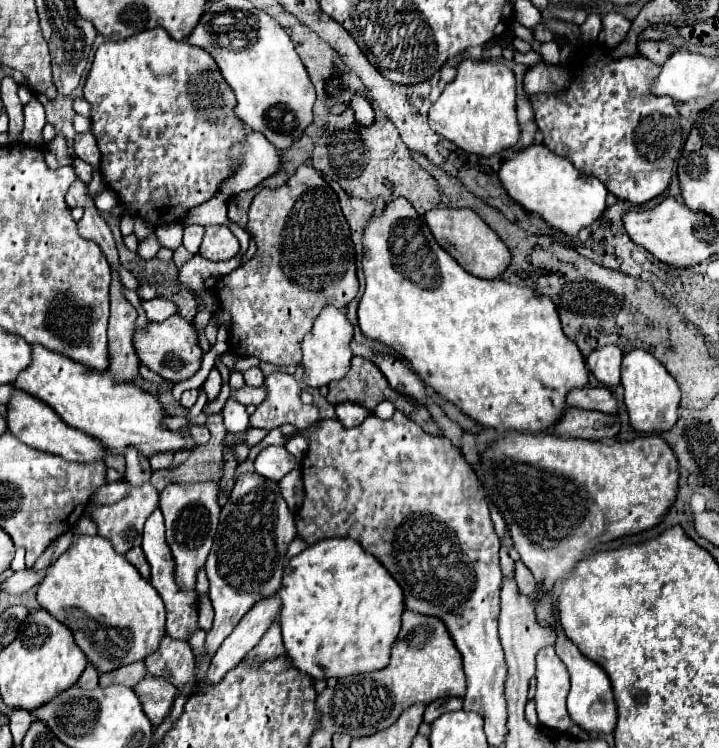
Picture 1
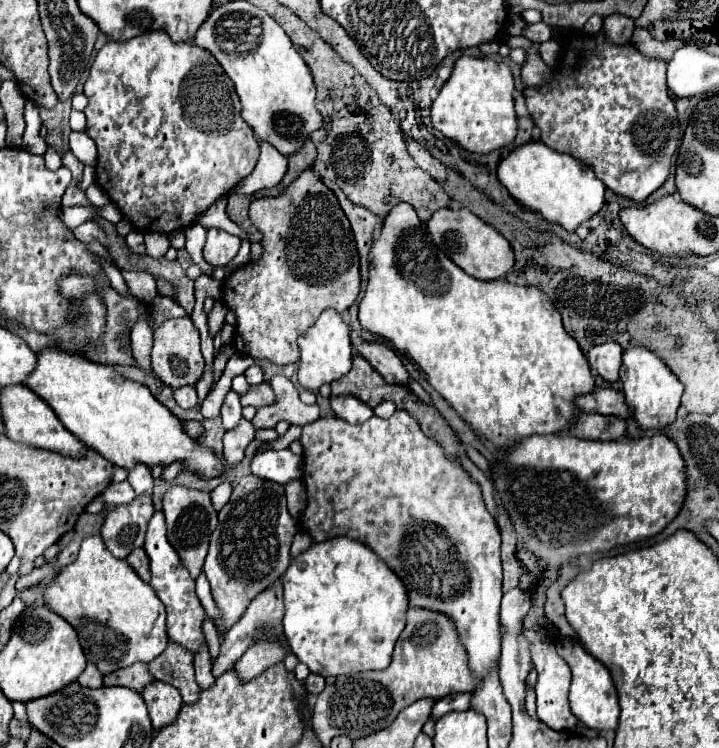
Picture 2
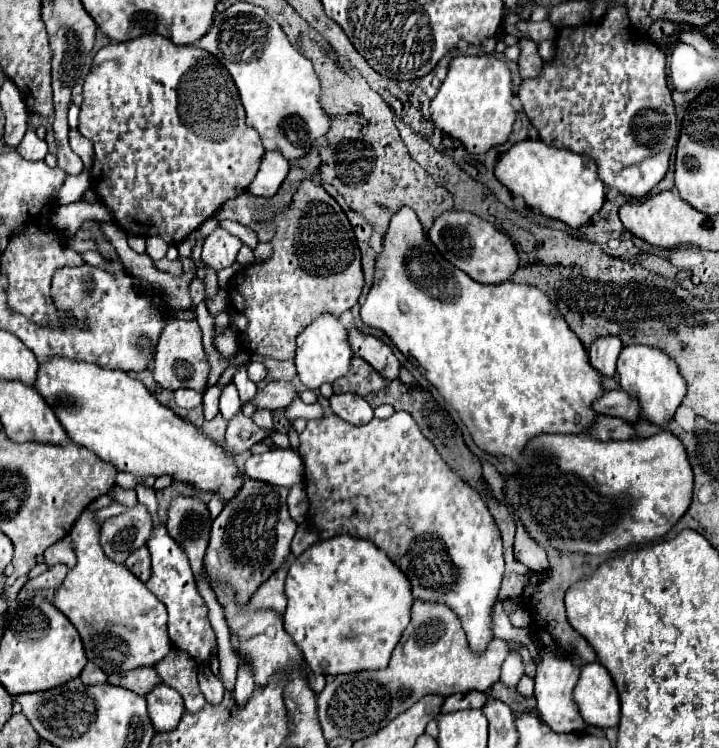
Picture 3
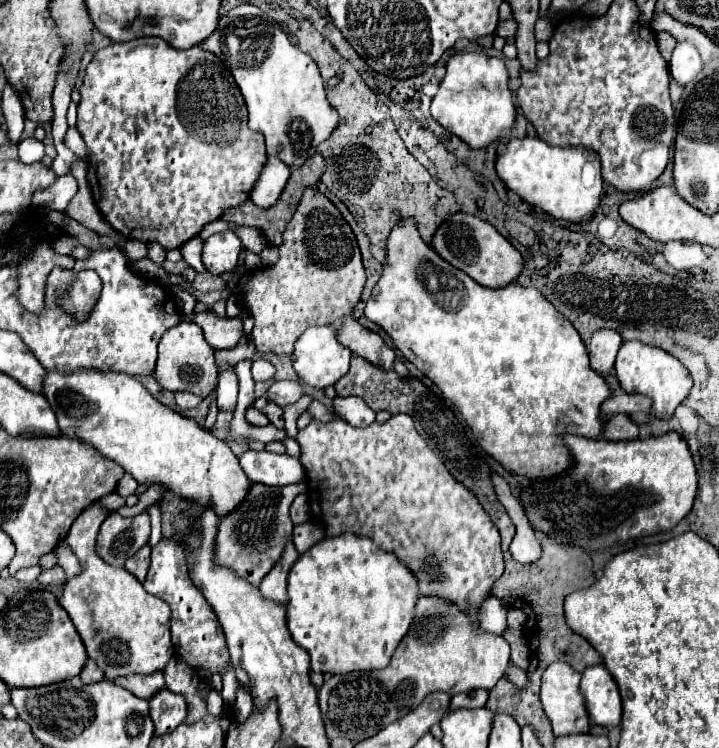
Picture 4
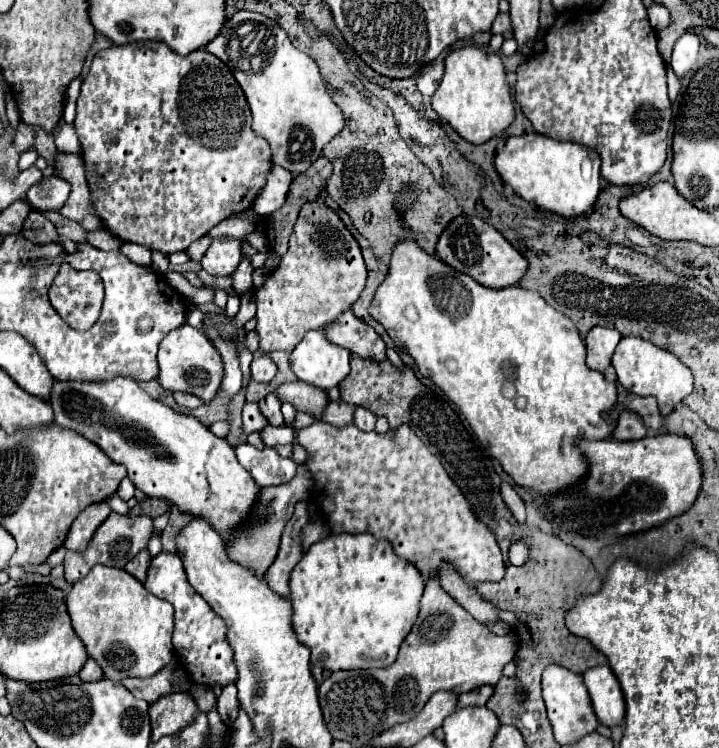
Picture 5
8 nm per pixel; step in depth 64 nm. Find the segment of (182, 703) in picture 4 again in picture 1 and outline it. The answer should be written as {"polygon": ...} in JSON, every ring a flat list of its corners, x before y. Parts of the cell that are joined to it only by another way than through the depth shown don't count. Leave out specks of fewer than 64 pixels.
{"polygon":[[150,674,144,680,140,680,140,684,134,690,140,696,144,712,154,726,160,724,164,716,168,716,168,708,172,708,172,700,176,700,176,692,178,692,176,686,172,686,170,682,162,678,154,678]]}

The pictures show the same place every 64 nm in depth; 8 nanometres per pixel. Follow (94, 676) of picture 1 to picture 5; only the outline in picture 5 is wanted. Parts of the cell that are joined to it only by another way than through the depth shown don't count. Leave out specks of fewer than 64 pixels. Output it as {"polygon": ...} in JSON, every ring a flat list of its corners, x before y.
{"polygon":[[88,658,88,662,84,664,84,668,80,670,78,676,80,676,84,682,96,682,96,680,102,680,102,678,104,678,104,672,102,672,102,668,96,664,96,660]]}

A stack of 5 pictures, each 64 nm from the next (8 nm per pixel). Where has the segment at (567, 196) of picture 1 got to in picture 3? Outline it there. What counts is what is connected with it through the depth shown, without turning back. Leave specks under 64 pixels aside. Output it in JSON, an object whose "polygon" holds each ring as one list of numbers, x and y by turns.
{"polygon":[[522,140,510,146,496,164,496,178,514,196,522,196,528,206,538,208,550,218,562,220,570,228,586,224,604,204,604,184,598,178,596,162,584,154,546,146,542,140]]}

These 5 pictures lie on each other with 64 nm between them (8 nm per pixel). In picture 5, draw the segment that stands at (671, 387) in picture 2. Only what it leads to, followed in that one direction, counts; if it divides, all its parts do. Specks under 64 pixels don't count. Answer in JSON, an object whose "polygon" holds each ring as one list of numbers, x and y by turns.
{"polygon":[[624,336,612,356,612,366,616,370,618,382,632,394,654,396,660,404,660,412,668,416,676,404,682,402,692,392,692,372,668,350,654,346,638,336]]}

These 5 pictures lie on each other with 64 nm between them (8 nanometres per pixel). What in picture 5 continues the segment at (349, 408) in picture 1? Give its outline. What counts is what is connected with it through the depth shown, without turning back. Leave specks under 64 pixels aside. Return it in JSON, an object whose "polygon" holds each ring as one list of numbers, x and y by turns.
{"polygon":[[356,406,356,410,354,410,354,424,356,424,360,430,370,432,370,430,374,430,374,426,376,426,376,416,372,416,372,412,368,412,368,410,362,408,362,406]]}

